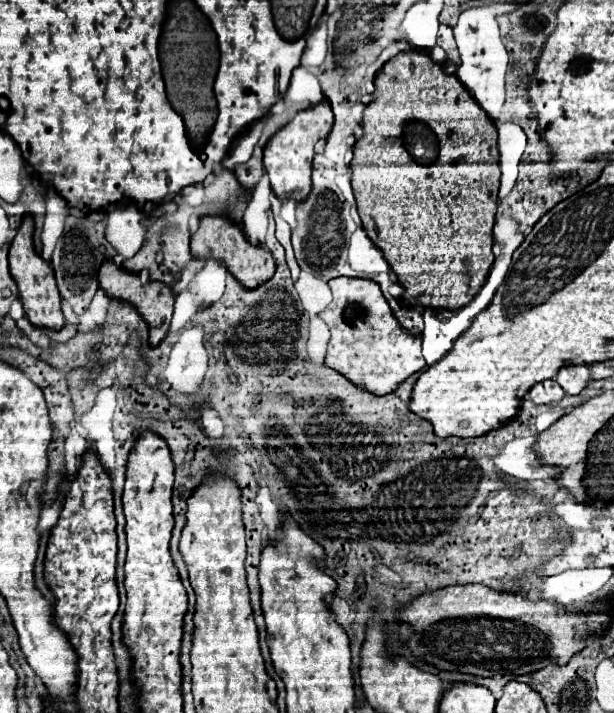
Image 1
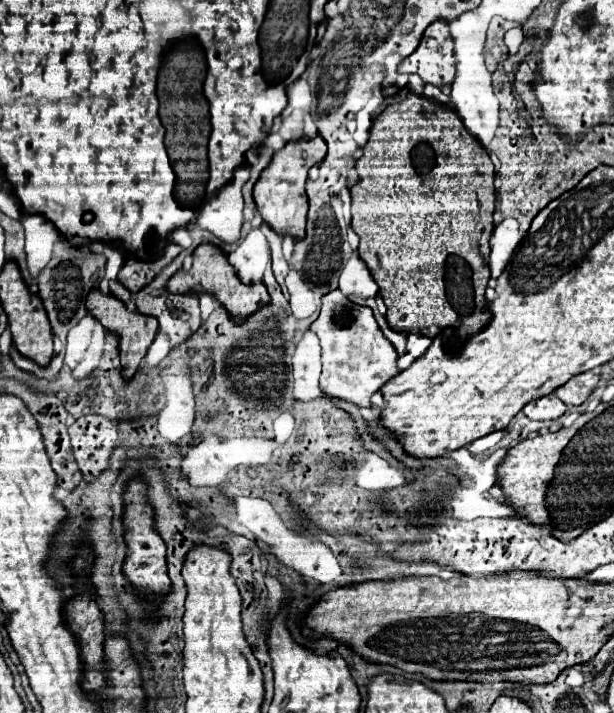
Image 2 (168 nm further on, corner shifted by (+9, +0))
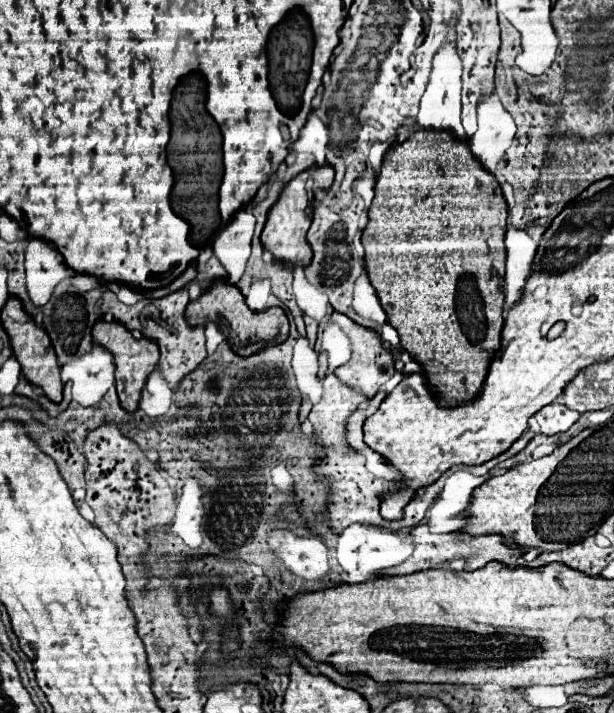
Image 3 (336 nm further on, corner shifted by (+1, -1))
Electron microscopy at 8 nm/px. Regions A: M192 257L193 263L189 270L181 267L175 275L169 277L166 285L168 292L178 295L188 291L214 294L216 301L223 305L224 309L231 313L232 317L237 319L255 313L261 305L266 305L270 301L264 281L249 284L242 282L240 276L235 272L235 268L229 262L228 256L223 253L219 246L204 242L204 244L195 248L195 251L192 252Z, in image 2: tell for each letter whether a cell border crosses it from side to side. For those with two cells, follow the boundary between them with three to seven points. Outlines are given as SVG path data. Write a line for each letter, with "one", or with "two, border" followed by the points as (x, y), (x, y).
A: one

